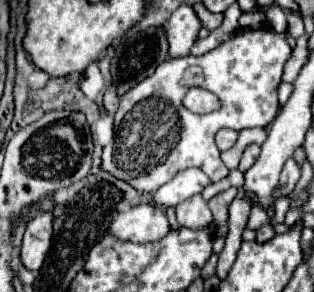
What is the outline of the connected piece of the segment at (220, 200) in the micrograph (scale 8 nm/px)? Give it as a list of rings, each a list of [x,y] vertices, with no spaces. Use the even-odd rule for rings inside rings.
[[[229,188],[229,190],[217,194],[215,198],[209,200],[209,208],[213,212],[213,220],[215,220],[215,226],[217,226],[217,234],[227,234],[227,218],[229,218],[227,208],[229,208],[231,200],[235,198],[235,194],[237,194],[237,190],[235,188]]]

